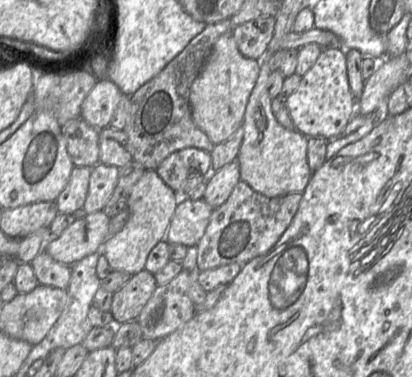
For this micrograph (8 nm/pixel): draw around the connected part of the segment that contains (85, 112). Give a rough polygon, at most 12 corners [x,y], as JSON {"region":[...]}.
{"region":[[97,79],[80,117],[98,130],[110,127],[122,92]]}

